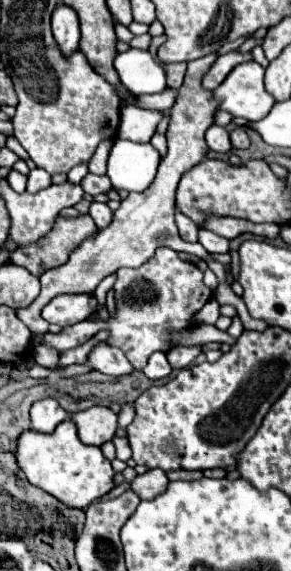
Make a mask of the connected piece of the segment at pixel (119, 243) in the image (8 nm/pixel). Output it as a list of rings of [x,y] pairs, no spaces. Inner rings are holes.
[[[206,55],[200,59],[194,59],[188,63],[188,71],[184,77],[182,87],[178,89],[178,97],[174,101],[174,105],[170,107],[170,123],[168,123],[168,131],[166,131],[166,139],[168,139],[168,155],[160,161],[158,165],[158,173],[154,179],[154,185],[150,185],[150,189],[142,191],[142,193],[130,193],[120,209],[114,211],[114,217],[110,221],[110,225],[106,229],[100,229],[94,237],[86,239],[80,243],[80,247],[76,247],[68,259],[68,263],[64,263],[62,267],[54,267],[46,273],[40,275],[40,283],[42,283],[42,291],[40,295],[34,299],[34,303],[26,309],[18,309],[18,317],[22,319],[22,323],[28,325],[28,329],[36,335],[36,333],[46,333],[48,331],[48,321],[44,321],[40,317],[42,305],[46,301],[50,301],[52,297],[60,295],[60,293],[92,293],[96,289],[96,285],[110,273],[118,271],[120,267],[140,267],[142,263],[146,263],[154,251],[158,247],[170,247],[174,251],[186,251],[192,255],[198,255],[200,259],[208,261],[208,267],[216,273],[218,277],[218,291],[216,291],[216,301],[220,305],[228,303],[232,307],[236,307],[238,317],[242,319],[244,329],[254,329],[254,331],[264,331],[270,325],[262,319],[252,319],[244,301],[234,295],[230,283],[226,281],[226,269],[222,263],[212,261],[210,255],[202,249],[200,243],[186,243],[182,241],[182,237],[178,235],[178,227],[174,223],[174,213],[176,213],[176,203],[174,203],[174,193],[178,187],[178,181],[182,177],[182,173],[190,171],[196,163],[200,163],[208,151],[208,145],[204,141],[204,133],[206,129],[214,123],[214,113],[218,107],[218,101],[212,97],[212,91],[202,89],[200,81],[202,81],[202,73],[206,73],[206,69],[214,63],[216,55]]]

